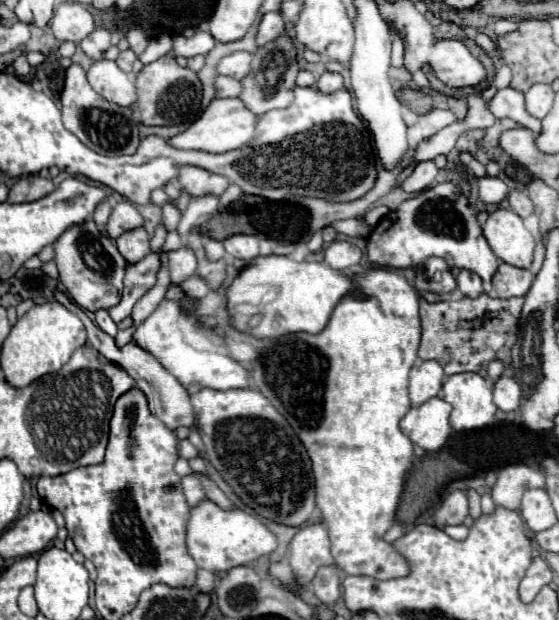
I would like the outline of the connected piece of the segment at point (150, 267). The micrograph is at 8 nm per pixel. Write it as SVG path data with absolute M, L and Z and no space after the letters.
M148 253L142 261L126 269L120 303L110 309L110 317L114 319L114 323L120 323L122 319L126 319L134 303L156 285L158 271L160 271L160 253Z

